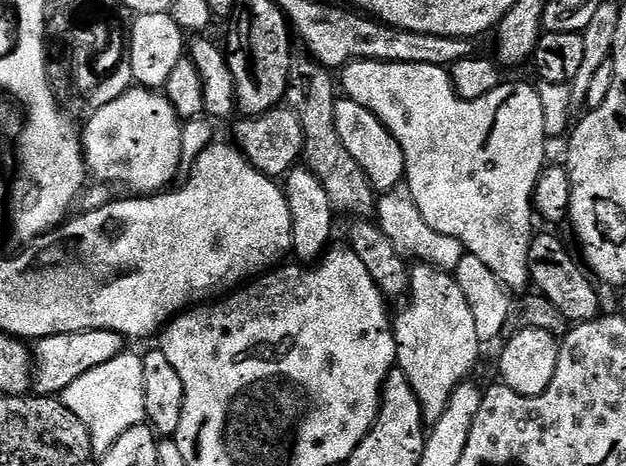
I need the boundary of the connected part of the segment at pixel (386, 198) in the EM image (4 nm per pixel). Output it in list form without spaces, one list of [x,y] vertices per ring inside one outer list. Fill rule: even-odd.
[[[400,182],[395,188],[382,193],[377,200],[377,223],[379,229],[393,242],[400,256],[412,261],[428,264],[443,272],[454,273],[456,266],[465,254],[464,246],[449,234],[437,234],[425,218],[421,218],[421,210],[417,210],[417,202],[413,202],[413,194],[405,182]]]

